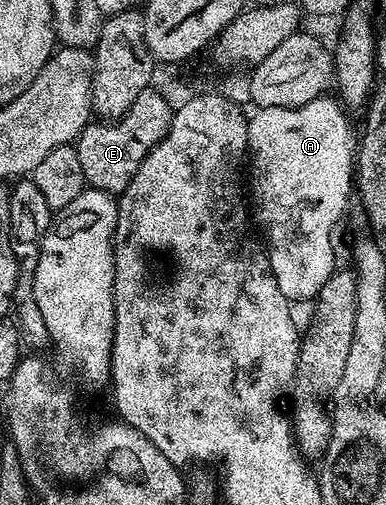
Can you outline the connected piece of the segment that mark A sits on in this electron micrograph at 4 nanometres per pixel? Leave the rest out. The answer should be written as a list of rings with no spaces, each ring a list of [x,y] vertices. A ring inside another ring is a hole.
[[[321,96],[310,100],[310,104],[302,104],[298,108],[278,108],[277,106],[266,106],[255,111],[248,119],[248,154],[250,155],[250,202],[252,205],[252,216],[255,223],[262,226],[264,230],[264,242],[268,252],[268,259],[271,264],[271,271],[274,272],[275,280],[278,281],[278,288],[282,294],[294,304],[304,300],[313,301],[319,294],[326,280],[336,271],[334,265],[334,246],[332,236],[340,217],[348,210],[348,197],[354,194],[354,167],[356,164],[356,151],[358,149],[357,131],[352,131],[348,123],[349,111],[335,97]]]

